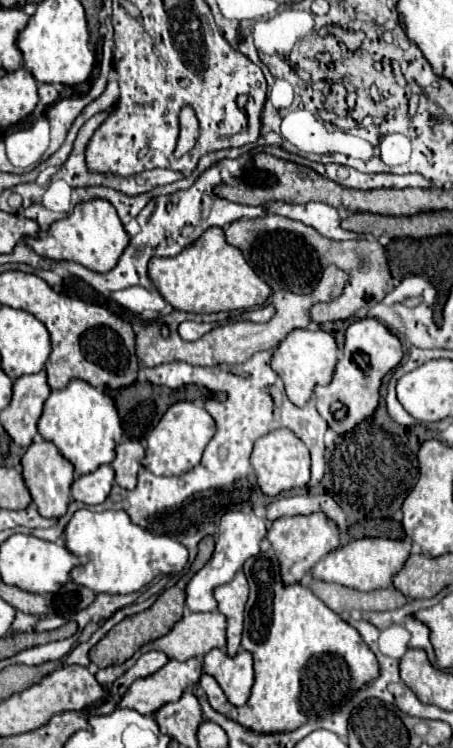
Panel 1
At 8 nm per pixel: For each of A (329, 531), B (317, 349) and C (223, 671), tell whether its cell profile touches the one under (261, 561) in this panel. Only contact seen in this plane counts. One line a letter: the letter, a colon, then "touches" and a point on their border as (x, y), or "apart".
A: touches (279, 570)
B: apart
C: touches (222, 688)

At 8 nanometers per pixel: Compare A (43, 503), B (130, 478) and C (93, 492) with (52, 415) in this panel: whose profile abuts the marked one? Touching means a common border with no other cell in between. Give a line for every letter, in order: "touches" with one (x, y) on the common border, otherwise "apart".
A: touches (60, 452)
B: touches (115, 453)
C: touches (94, 470)

